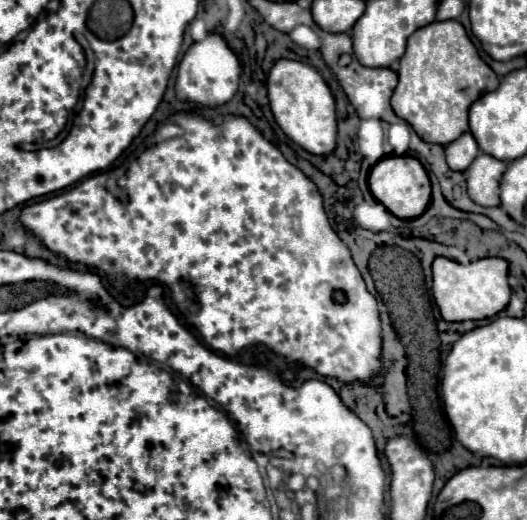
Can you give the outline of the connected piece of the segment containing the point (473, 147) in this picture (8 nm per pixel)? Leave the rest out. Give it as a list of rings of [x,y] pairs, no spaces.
[[[464,132],[458,140],[450,142],[444,150],[446,150],[448,166],[452,170],[460,170],[460,172],[464,172],[468,168],[468,164],[472,164],[472,160],[480,154],[480,148],[470,132]]]

